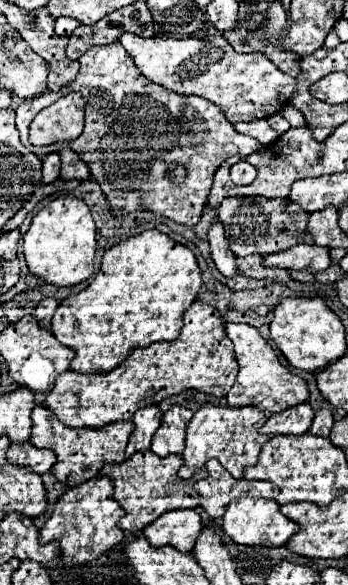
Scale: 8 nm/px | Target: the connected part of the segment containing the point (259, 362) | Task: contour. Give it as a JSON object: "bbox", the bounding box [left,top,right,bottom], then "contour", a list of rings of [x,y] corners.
{"bbox":[225,322,309,416],"contour":[[[227,322],[225,324],[225,332],[227,332],[229,340],[235,344],[235,356],[237,356],[237,362],[239,362],[237,382],[227,394],[227,404],[229,406],[233,406],[233,408],[255,406],[261,412],[265,412],[267,416],[271,416],[273,412],[281,412],[285,408],[291,408],[291,406],[307,402],[307,398],[309,398],[307,384],[299,376],[291,374],[279,362],[275,350],[271,348],[269,342],[263,340],[263,336],[257,332],[257,328],[249,326],[249,324]]]}

